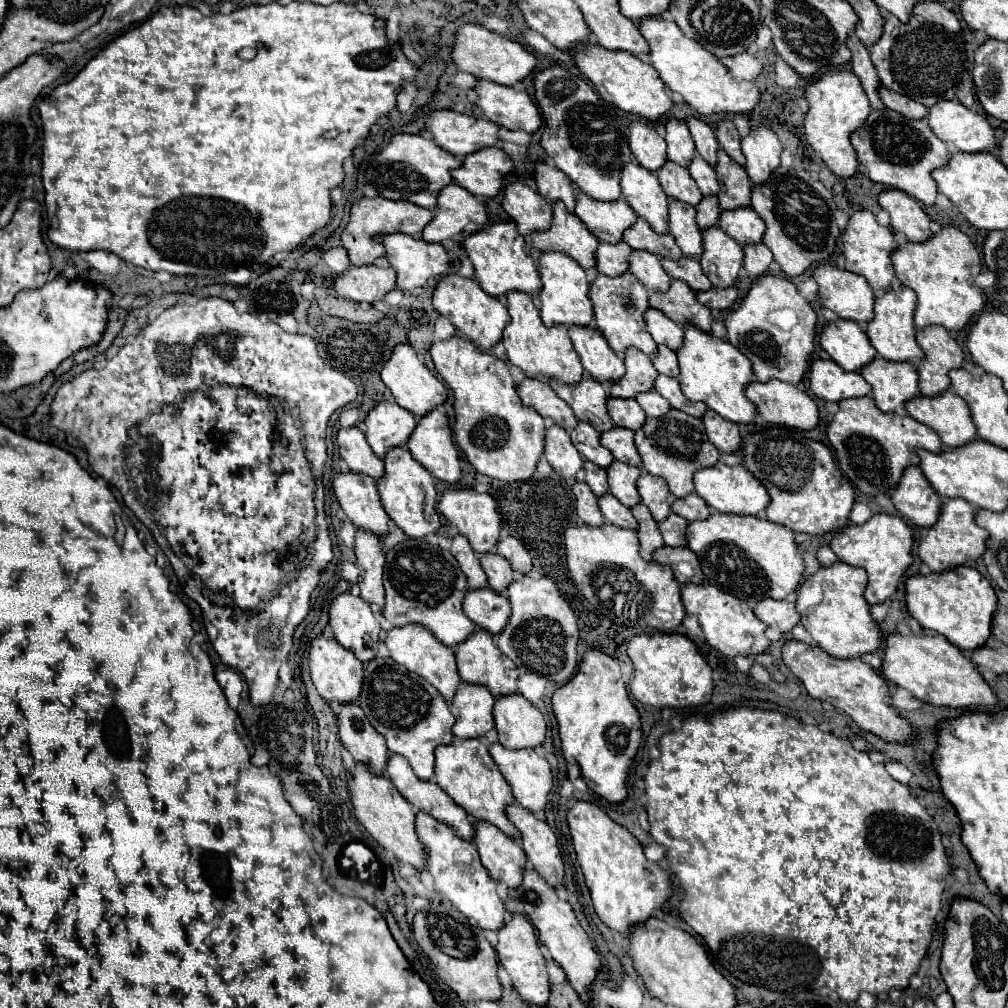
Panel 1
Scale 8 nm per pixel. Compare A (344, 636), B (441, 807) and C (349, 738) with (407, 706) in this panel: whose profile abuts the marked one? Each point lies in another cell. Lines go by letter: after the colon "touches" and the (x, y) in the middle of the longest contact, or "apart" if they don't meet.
A: touches (370, 659)
B: touches (411, 767)
C: touches (373, 727)

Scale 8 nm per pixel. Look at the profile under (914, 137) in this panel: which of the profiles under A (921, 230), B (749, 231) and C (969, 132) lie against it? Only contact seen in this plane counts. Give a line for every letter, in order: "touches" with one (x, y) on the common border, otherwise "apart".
A: touches (906, 193)
B: apart
C: touches (937, 135)

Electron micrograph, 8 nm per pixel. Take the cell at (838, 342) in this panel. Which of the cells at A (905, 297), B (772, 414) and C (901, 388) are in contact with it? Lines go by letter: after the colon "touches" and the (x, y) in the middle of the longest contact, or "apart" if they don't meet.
A: touches (869, 339)
B: apart
C: touches (868, 363)

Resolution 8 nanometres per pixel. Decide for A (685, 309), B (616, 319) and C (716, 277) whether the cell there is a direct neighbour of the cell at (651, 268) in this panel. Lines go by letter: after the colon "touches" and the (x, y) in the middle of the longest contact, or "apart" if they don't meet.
A: touches (660, 290)
B: touches (638, 279)
C: apart

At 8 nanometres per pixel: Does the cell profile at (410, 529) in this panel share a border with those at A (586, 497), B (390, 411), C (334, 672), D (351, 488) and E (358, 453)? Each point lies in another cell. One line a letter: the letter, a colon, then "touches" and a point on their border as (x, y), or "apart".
A: apart
B: touches (393, 447)
C: apart
D: touches (380, 500)
E: touches (383, 470)

